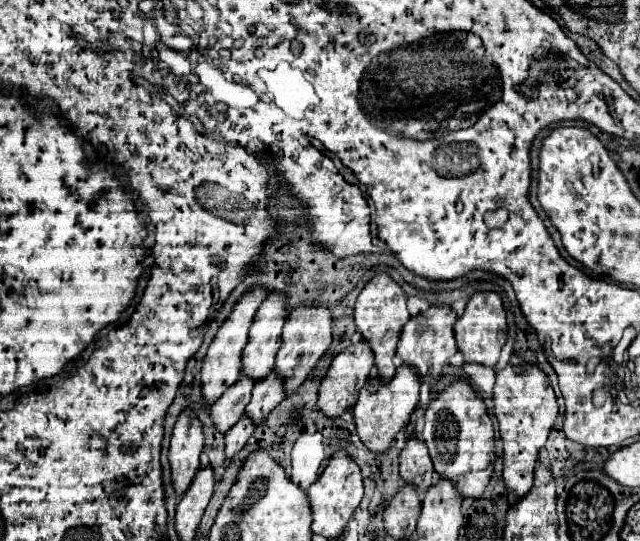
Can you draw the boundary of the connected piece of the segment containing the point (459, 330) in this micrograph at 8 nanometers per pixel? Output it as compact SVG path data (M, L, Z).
M476 293L468 305L464 315L454 325L454 335L458 343L458 351L462 353L466 363L480 363L486 367L494 367L498 363L500 351L506 343L506 311L502 307L502 299L498 293Z

